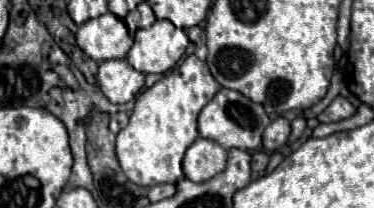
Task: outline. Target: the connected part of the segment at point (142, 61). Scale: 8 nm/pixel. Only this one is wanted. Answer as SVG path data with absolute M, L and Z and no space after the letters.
M155 21L151 27L135 33L127 61L141 73L165 73L177 65L187 45L185 31L177 29L171 21Z

